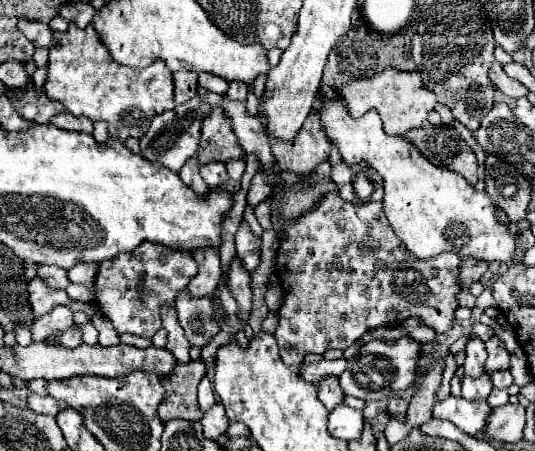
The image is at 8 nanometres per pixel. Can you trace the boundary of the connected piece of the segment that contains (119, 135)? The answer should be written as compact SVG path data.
M69 22L67 32L55 32L57 38L57 50L49 50L49 64L47 64L47 80L45 80L45 94L53 100L59 100L67 112L75 116L89 116L93 122L95 120L105 120L109 124L109 136L125 142L129 136L141 138L153 114L165 112L175 108L173 100L173 76L163 60L155 60L149 68L143 70L133 70L133 68L123 68L123 64L117 64L111 56L109 50L103 46L99 40L97 30L93 24L87 28L79 28L75 22Z

